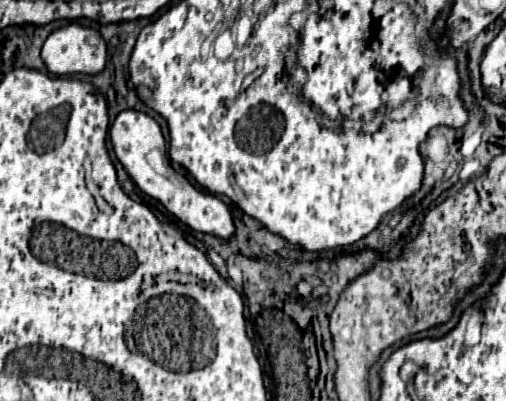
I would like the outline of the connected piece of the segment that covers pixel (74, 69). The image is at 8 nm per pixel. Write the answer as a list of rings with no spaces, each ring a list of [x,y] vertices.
[[[69,24],[49,34],[49,38],[43,44],[41,58],[47,66],[47,70],[55,76],[69,76],[69,74],[89,74],[95,76],[103,72],[105,60],[107,60],[107,46],[101,34],[95,28]]]

